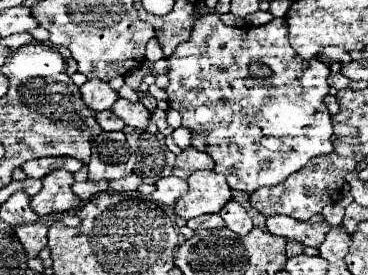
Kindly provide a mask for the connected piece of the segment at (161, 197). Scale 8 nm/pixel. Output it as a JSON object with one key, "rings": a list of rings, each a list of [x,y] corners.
{"rings":[[[168,176],[168,178],[160,178],[156,182],[156,190],[152,194],[152,198],[160,204],[166,204],[166,206],[174,206],[176,200],[186,194],[188,190],[188,184],[186,180],[180,180],[176,176]]]}

